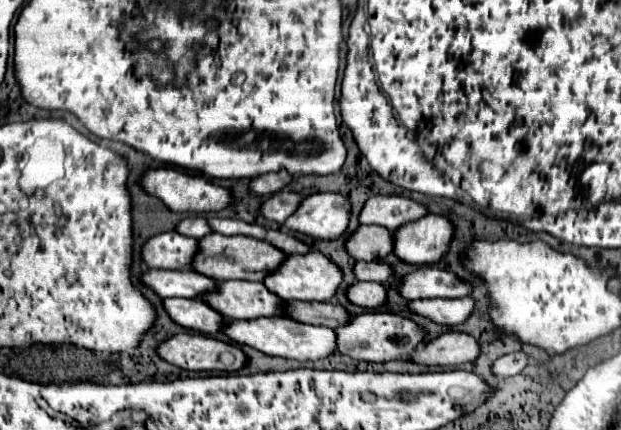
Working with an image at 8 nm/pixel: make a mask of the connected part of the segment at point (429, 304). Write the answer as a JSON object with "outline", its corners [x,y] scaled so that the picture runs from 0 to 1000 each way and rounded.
{"outline":[[[758,691],[746,695],[675,695],[675,700],[659,700],[659,723],[681,733],[707,756],[736,756],[746,751],[762,714],[765,700]]]}

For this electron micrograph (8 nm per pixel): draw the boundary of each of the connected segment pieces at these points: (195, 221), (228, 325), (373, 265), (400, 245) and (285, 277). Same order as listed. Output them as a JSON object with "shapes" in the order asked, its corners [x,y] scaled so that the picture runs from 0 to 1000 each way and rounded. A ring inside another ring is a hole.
{"shapes":[[[[301,505],[291,519],[285,519],[282,537],[298,551],[311,551],[311,556],[324,556],[327,547],[340,542],[340,533],[327,505]]],[[[420,737],[420,742],[404,742],[404,747],[382,747],[382,742],[362,747],[362,756],[356,760],[356,774],[366,779],[382,802],[401,802],[420,821],[475,835],[475,840],[510,840],[510,835],[523,835],[527,826],[533,826],[539,816],[536,765],[491,756],[491,751],[478,751],[472,742],[456,742],[456,737]]],[[[575,607],[568,616],[568,635],[572,635],[572,649],[575,653],[604,653],[604,658],[617,658],[626,640],[630,640],[630,626],[626,616],[620,612],[607,612],[607,607]]],[[[681,500],[633,537],[633,588],[662,616],[704,612],[729,556],[729,523],[707,500]]],[[[501,579],[494,593],[462,593],[459,607],[424,653],[424,663],[456,700],[533,700],[549,658],[546,621],[517,584]]]]}

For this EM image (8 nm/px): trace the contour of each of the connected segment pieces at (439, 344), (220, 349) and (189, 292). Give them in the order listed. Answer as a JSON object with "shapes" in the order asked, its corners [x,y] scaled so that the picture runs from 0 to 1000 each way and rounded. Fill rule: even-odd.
{"shapes":[[[[713,774],[652,835],[684,853],[733,853],[742,844],[762,844],[768,826],[771,826],[771,798],[758,779]]],[[[279,779],[256,798],[253,826],[301,863],[385,863],[395,849],[395,826],[385,807],[330,779]],[[362,821],[375,826],[375,844],[356,840]]],[[[237,626],[227,635],[227,658],[246,672],[256,691],[304,691],[314,695],[330,677],[340,677],[349,653],[330,649],[330,640],[317,640],[314,630],[259,630]]]]}

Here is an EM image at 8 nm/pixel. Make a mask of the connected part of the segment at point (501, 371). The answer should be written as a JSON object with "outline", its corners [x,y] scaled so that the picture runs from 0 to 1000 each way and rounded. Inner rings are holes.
{"outline":[[[820,821],[820,826],[804,830],[794,844],[791,863],[800,877],[826,877],[826,872],[833,872],[845,853],[845,844],[849,844],[849,826],[845,821]]]}

